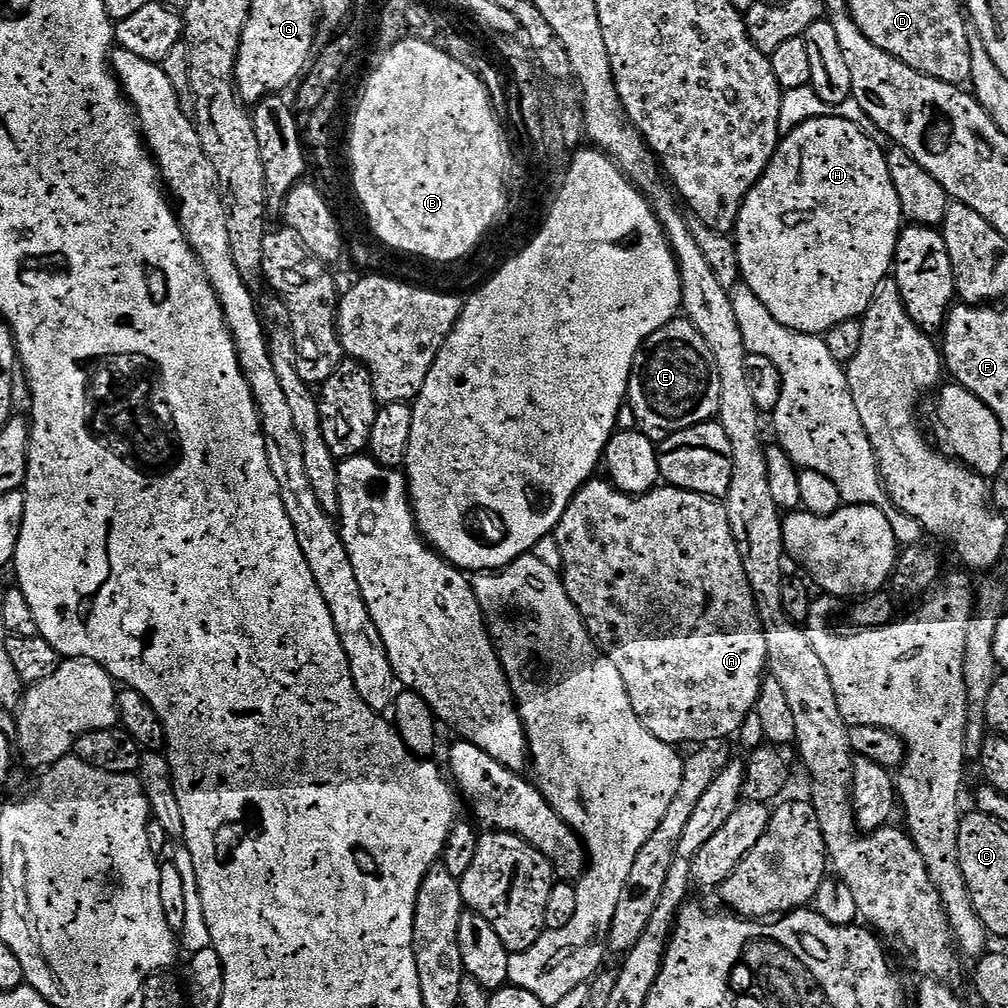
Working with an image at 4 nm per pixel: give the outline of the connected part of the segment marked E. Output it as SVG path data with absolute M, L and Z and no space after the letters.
M687 318L666 322L646 337L632 363L627 407L632 407L635 427L653 442L695 424L707 424L719 413L719 382L706 339Z

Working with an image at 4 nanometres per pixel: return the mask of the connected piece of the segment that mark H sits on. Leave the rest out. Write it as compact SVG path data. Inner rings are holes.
M819 116L789 131L777 144L776 153L772 155L772 160L769 161L768 168L760 177L760 181L746 194L744 205L740 208L740 216L736 219L734 239L743 283L748 284L750 290L754 290L762 306L770 310L775 320L782 322L782 326L793 328L795 332L823 334L834 326L838 326L838 322L863 317L874 298L876 288L882 281L889 279L894 268L897 254L896 243L902 235L902 221L904 220L902 206L899 204L894 183L891 182L890 170L887 169L885 149L880 149L858 125L856 120L843 120L837 116Z

